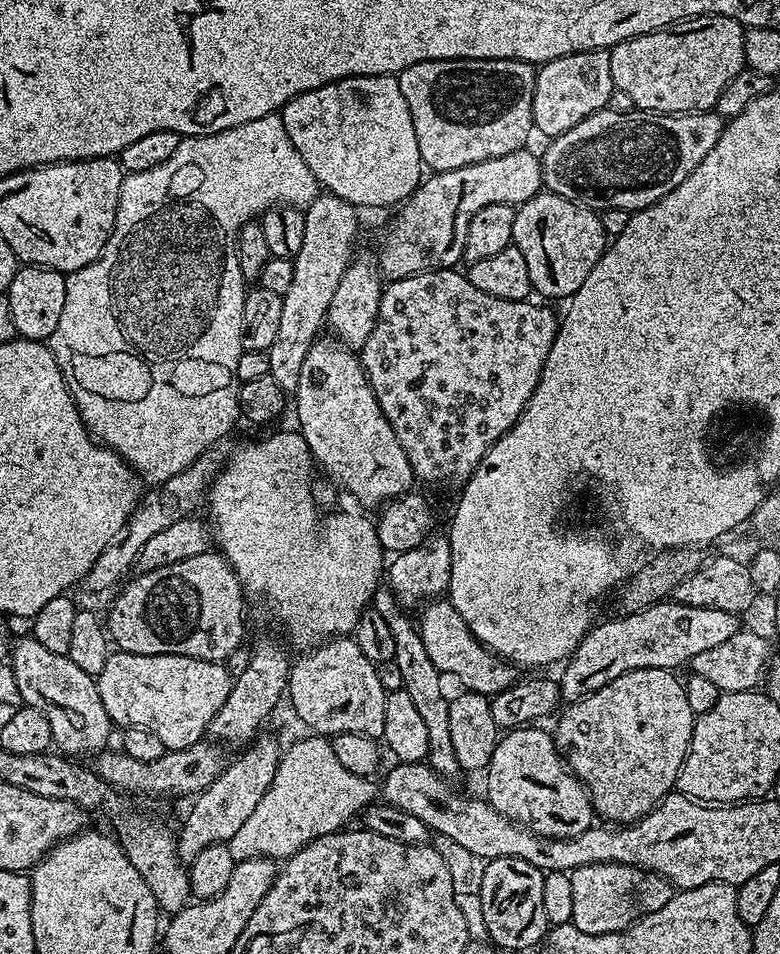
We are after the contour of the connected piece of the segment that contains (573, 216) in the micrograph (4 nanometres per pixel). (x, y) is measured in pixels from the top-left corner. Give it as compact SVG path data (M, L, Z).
M541 190L537 196L516 208L512 244L518 250L522 250L522 258L526 258L526 270L530 270L530 282L537 293L541 292L544 296L571 298L578 290L578 286L586 282L590 270L594 270L594 266L602 258L606 237L599 215L587 204L580 204L576 200Z

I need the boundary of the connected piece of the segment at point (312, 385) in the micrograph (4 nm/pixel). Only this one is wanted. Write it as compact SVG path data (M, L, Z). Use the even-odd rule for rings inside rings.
M317 339L310 346L310 354L306 354L306 362L302 362L302 378L298 378L294 393L296 420L300 423L298 431L312 451L313 461L324 467L325 474L338 487L345 488L358 503L379 509L389 500L413 491L412 467L406 458L406 450L402 450L402 442L398 442L398 434L394 434L386 414L382 414L382 406L378 406L378 398L366 378L359 355L339 342L324 339Z

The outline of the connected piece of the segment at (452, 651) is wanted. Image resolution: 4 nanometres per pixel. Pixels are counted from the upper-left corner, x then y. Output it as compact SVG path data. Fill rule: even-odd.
M436 598L425 603L423 608L424 613L421 614L420 620L418 616L422 646L426 646L426 654L430 654L430 662L434 662L434 666L445 677L453 676L460 683L461 689L477 692L489 698L506 690L511 684L517 683L517 665L502 656L497 656L479 640L473 638L472 631L466 626L466 622L462 622L458 610L454 610L451 599Z

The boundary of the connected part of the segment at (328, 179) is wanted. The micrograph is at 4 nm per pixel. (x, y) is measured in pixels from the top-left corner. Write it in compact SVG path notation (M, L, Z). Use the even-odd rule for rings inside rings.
M348 76L321 88L298 94L279 113L294 142L294 150L302 154L302 162L310 166L317 185L325 193L355 204L357 209L388 208L408 199L420 186L422 161L414 122L406 98L402 98L400 81L390 76Z

